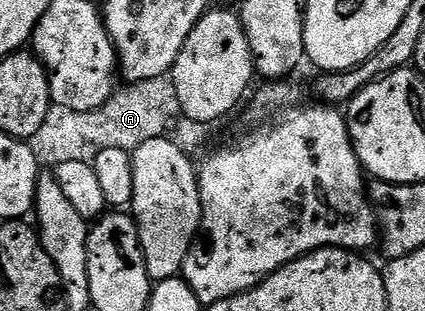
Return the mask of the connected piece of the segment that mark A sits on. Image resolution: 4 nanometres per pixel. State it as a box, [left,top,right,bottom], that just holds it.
[30,77,182,168]

